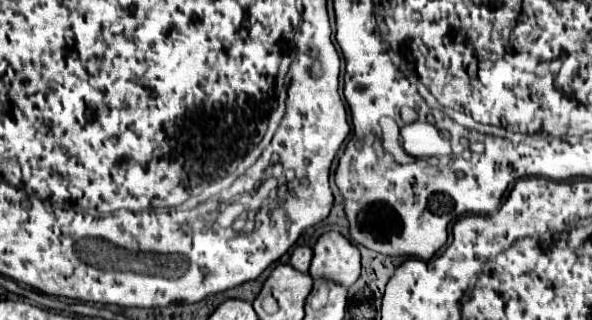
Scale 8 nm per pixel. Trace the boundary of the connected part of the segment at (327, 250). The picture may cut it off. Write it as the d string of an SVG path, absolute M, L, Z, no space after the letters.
M328 231L320 235L314 245L314 259L310 265L314 279L326 277L334 283L350 287L360 277L360 251L342 233Z

